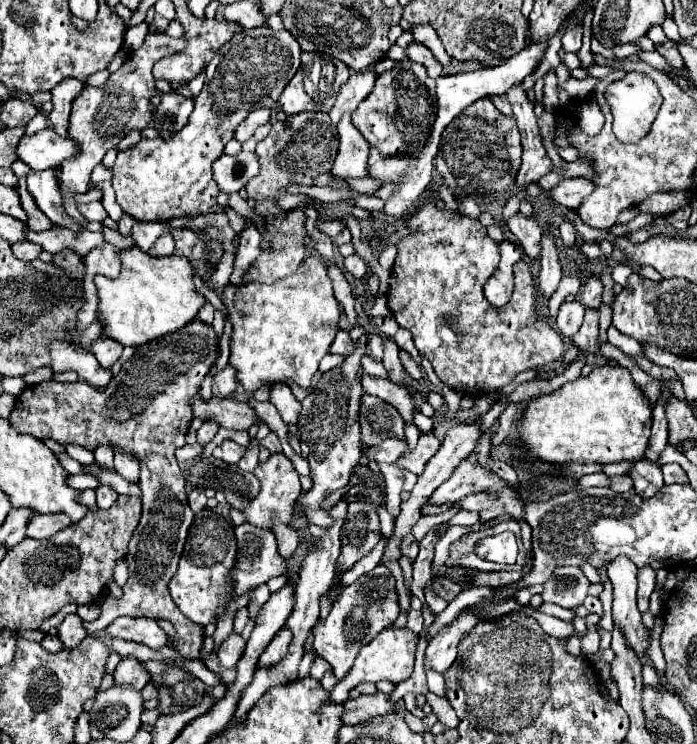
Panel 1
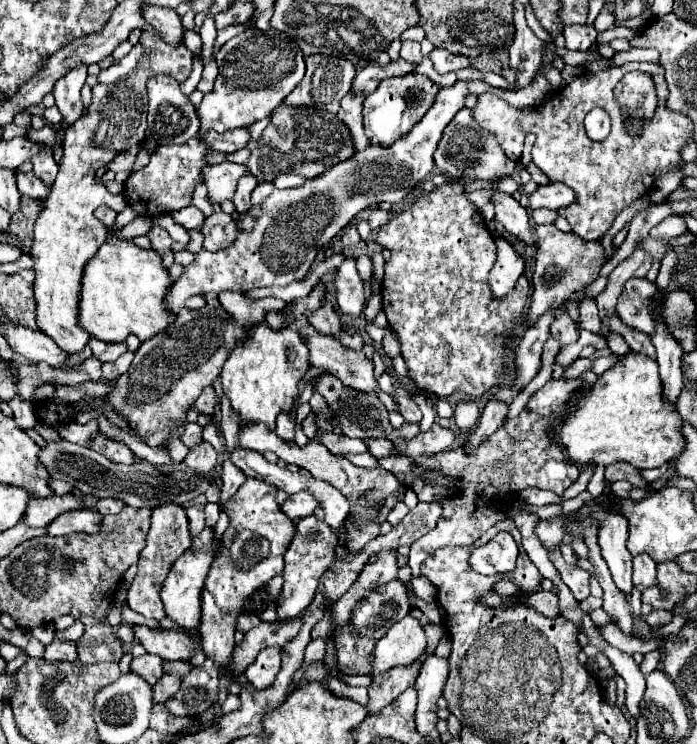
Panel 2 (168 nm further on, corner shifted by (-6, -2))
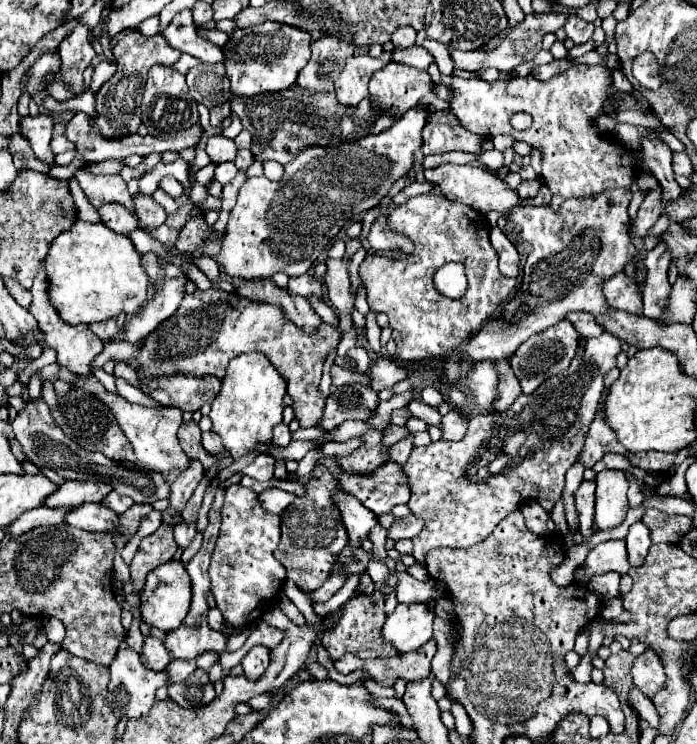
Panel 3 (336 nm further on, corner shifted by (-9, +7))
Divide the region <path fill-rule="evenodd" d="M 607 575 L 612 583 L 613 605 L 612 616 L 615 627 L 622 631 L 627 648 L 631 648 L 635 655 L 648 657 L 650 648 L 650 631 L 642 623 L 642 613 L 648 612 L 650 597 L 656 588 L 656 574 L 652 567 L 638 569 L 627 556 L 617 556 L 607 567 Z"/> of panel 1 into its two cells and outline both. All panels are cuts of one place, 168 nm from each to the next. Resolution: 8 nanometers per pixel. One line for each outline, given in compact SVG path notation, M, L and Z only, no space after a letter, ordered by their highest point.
M617 556L607 567L607 575L612 583L615 627L622 631L627 648L639 657L648 657L650 631L642 623L642 613L637 608L638 570L627 556Z
M652 567L638 570L637 608L641 613L648 612L650 597L656 588L656 574Z

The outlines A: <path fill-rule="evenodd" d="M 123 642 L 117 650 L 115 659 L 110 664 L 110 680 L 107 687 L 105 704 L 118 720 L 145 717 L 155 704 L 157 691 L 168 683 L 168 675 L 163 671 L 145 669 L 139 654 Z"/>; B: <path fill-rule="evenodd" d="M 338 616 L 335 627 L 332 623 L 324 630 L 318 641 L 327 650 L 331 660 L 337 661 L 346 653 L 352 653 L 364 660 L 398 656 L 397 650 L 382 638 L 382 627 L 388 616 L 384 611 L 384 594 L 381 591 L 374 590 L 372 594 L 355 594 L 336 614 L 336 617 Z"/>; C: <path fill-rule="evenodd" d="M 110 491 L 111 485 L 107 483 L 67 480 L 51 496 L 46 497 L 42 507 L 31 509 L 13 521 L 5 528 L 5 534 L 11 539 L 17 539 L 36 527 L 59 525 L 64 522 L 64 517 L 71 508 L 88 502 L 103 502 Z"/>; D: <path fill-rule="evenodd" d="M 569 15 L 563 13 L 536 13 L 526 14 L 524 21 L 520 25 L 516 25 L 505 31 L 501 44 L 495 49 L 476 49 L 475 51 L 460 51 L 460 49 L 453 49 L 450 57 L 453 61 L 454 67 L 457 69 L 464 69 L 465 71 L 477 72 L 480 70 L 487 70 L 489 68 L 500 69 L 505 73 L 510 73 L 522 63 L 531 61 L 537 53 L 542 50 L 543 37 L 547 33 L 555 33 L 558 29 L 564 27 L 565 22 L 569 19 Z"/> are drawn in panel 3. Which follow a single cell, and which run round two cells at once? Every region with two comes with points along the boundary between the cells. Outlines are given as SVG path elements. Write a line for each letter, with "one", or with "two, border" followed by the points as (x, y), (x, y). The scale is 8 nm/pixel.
A: one
B: one
C: two, border (43, 505), (58, 506), (72, 507)
D: one

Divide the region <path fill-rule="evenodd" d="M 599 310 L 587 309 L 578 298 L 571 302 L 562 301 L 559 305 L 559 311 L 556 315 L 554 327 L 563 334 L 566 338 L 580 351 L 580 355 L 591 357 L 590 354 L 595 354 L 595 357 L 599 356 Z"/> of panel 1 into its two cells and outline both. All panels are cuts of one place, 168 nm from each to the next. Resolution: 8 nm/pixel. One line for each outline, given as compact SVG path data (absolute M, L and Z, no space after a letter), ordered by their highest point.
M578 298L571 302L562 301L559 305L554 327L563 334L566 340L571 340L580 330L586 309Z
M586 309L580 330L569 340L570 344L580 351L580 355L591 357L590 354L595 354L595 357L599 356L598 318L599 310Z

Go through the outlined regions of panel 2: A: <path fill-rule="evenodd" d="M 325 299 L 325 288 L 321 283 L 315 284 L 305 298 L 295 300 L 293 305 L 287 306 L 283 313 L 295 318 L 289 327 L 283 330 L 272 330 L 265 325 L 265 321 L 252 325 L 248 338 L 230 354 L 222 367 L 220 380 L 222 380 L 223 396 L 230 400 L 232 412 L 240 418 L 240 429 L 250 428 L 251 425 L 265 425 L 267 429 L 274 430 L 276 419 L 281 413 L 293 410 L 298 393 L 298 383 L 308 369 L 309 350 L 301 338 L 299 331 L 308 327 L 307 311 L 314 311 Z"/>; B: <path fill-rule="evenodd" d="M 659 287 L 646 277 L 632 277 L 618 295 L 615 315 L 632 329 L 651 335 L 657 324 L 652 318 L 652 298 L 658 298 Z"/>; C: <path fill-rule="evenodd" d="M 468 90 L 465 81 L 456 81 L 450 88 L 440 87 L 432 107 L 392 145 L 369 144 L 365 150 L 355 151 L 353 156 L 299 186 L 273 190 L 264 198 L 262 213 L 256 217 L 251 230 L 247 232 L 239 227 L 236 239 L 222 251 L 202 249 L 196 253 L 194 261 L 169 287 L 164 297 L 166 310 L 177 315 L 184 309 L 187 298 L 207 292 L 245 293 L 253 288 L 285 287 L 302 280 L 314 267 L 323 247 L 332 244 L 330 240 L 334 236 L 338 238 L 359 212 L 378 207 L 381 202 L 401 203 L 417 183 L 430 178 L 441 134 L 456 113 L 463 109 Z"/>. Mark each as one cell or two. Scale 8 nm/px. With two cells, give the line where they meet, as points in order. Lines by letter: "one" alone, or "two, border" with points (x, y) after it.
A: one
B: one
C: one

